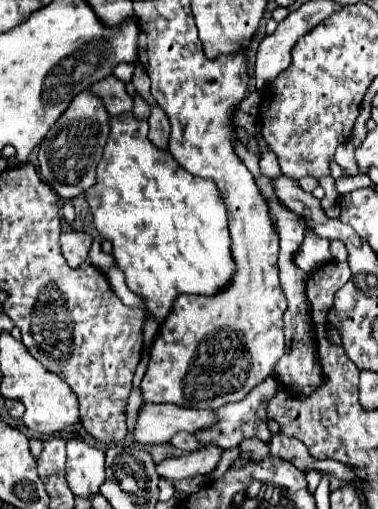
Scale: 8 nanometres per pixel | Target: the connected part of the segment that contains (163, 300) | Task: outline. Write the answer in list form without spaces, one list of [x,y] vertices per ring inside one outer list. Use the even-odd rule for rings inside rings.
[[[132,112],[122,114],[118,118],[110,118],[110,136],[108,136],[108,144],[104,148],[104,156],[102,162],[98,164],[98,182],[86,192],[86,200],[90,204],[90,210],[94,214],[94,226],[96,230],[108,238],[114,246],[114,260],[120,266],[120,270],[126,274],[126,284],[132,292],[136,292],[144,304],[146,304],[146,312],[152,314],[156,318],[158,324],[162,324],[164,318],[170,316],[174,300],[180,294],[202,294],[202,296],[214,296],[216,292],[220,292],[220,288],[226,288],[226,284],[232,282],[232,276],[236,274],[236,262],[232,260],[232,250],[230,250],[230,234],[228,234],[228,224],[226,224],[226,208],[216,192],[216,184],[212,180],[204,180],[198,176],[192,176],[190,172],[186,172],[168,150],[158,150],[154,148],[154,144],[148,140],[148,122],[146,120],[136,120],[132,116]]]

